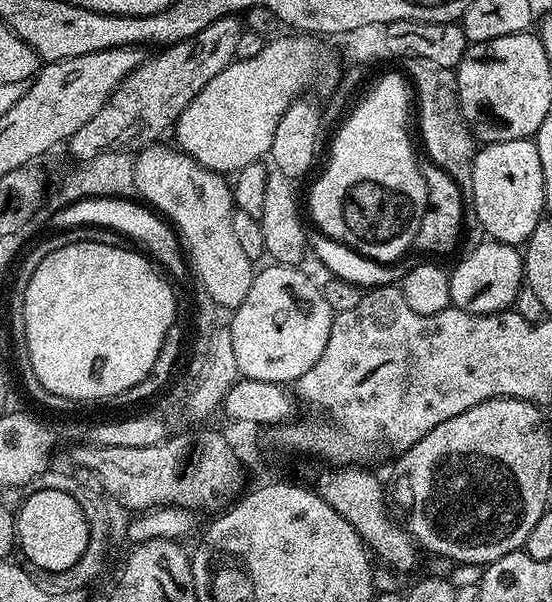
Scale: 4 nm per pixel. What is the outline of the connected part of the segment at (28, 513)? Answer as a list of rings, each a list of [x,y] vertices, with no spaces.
[[[62,490],[31,491],[30,497],[16,508],[17,547],[22,556],[41,570],[64,571],[80,562],[88,547],[88,519],[80,504]]]

